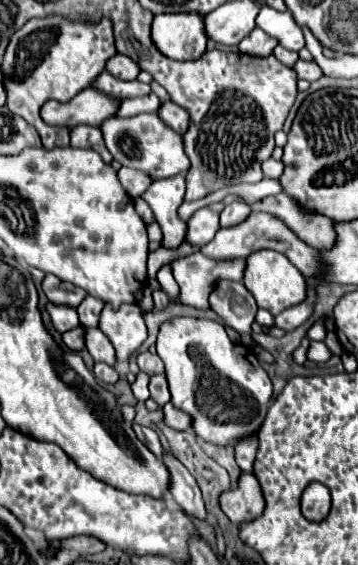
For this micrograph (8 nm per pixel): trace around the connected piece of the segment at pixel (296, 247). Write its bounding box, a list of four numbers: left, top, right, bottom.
[199,212,321,276]

